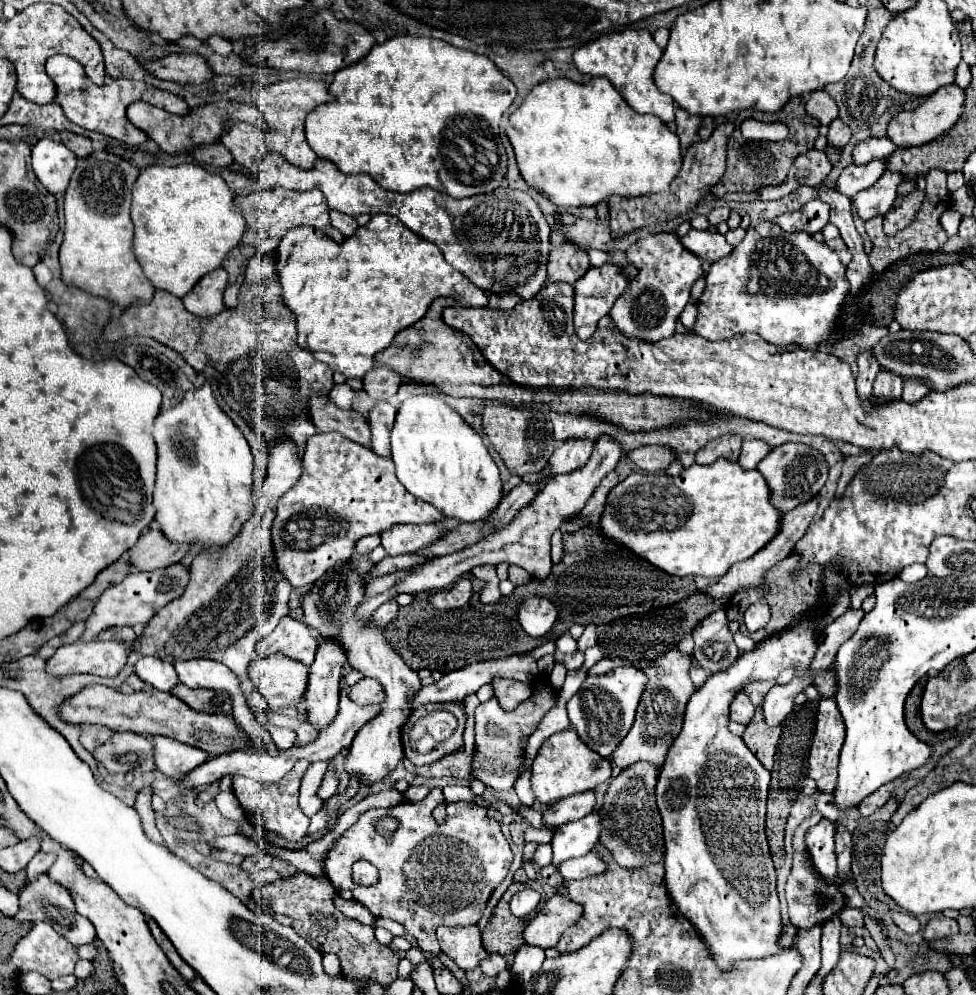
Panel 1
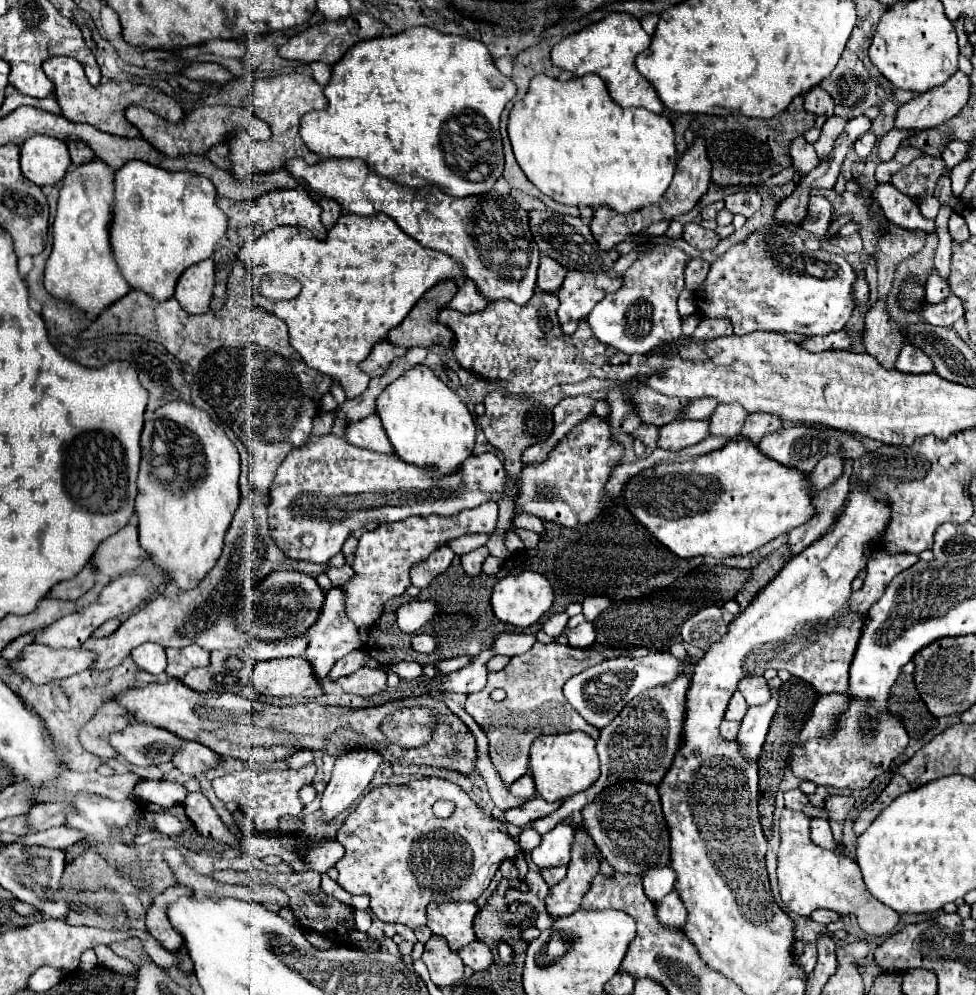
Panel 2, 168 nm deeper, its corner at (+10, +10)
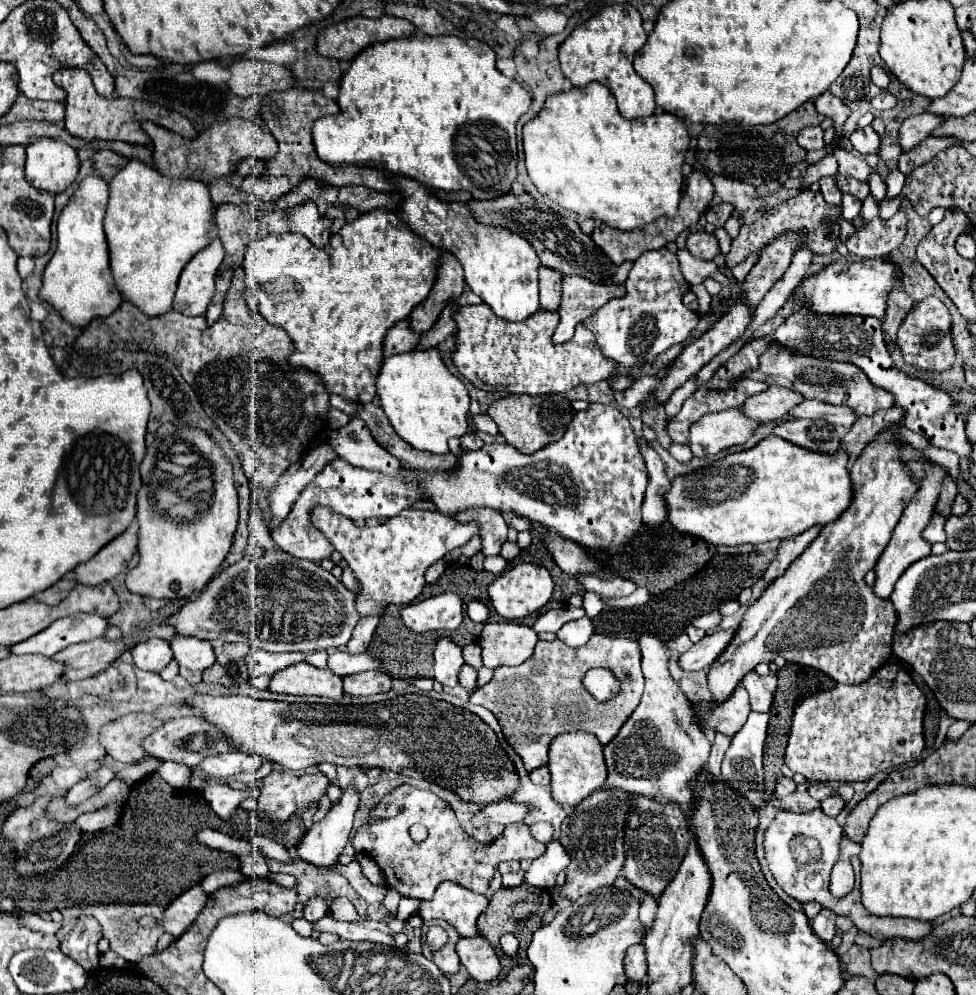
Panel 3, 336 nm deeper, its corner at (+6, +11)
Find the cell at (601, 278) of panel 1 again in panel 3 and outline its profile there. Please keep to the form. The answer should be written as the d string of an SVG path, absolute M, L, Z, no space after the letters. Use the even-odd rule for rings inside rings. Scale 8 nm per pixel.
M579 275L563 277L563 297L559 305L561 321L553 333L555 343L565 343L573 337L575 325L583 323L585 317L593 315L601 305L613 297L623 297L625 285L599 285Z

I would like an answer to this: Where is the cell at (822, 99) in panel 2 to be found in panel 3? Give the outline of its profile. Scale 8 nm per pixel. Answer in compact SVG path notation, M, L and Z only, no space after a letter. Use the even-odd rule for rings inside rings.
M825 91L823 95L819 95L815 99L815 107L821 115L833 119L833 129L835 129L837 135L841 135L843 133L843 123L849 117L849 107L839 97L831 95L829 91Z

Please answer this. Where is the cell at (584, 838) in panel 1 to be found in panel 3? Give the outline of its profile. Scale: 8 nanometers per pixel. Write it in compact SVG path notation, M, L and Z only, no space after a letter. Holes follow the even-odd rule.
M551 839L547 843L547 851L537 857L525 873L525 883L533 887L549 889L555 885L555 877L569 867L569 855L559 839Z

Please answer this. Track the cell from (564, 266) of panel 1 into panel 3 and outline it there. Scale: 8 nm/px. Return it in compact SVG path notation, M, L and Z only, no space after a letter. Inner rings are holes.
M539 267L539 291L541 291L541 309L557 309L561 299L561 279L557 271L549 267Z

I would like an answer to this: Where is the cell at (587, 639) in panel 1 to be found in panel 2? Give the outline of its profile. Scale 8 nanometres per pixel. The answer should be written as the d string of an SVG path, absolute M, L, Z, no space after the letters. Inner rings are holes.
M591 594L591 596L585 596L583 600L583 614L589 622L593 622L607 606L613 604L613 598L609 594Z

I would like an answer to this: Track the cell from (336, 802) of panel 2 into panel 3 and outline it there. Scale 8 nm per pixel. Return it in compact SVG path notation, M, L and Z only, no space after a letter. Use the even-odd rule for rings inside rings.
M349 785L345 789L341 789L343 795L339 799L339 803L331 805L331 809L325 813L323 819L315 821L311 825L311 829L305 833L305 837L301 839L301 843L297 845L297 855L305 861L311 861L315 865L321 865L321 867L329 867L329 865L335 865L347 839L349 839L349 833L351 833L351 827L353 827L353 815L359 807L359 789L355 785Z

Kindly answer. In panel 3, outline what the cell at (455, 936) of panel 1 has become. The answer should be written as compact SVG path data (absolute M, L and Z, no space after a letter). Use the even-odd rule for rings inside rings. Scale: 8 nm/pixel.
M443 881L433 899L421 903L421 919L433 921L443 919L457 929L461 937L475 937L477 935L477 917L487 909L489 899L477 895L457 883Z

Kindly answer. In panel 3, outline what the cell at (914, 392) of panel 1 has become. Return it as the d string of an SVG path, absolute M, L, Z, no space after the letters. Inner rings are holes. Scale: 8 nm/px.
M929 297L917 303L913 311L901 323L895 343L901 349L905 363L913 365L915 369L933 371L933 373L943 373L951 369L955 361L955 349L951 341L951 317L949 317L947 307L937 297Z

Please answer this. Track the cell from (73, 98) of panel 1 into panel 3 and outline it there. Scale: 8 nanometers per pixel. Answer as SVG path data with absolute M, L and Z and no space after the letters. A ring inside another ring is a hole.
M63 67L53 73L53 81L65 89L67 99L65 99L65 127L71 135L81 137L81 139L109 139L109 141L125 141L125 143L135 143L135 145L147 145L149 147L149 137L145 131L141 131L141 121L149 119L169 131L175 131L187 139L193 139L197 131L193 129L191 121L177 113L171 111L163 105L157 103L145 103L137 99L123 99L123 97L101 97L91 81L91 75L85 69L79 67ZM141 103L141 105L135 105Z

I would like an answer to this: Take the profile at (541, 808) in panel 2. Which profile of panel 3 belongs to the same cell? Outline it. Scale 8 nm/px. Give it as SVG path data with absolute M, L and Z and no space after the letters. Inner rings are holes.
M503 799L499 803L491 803L483 809L483 813L479 817L473 819L475 827L479 825L487 825L487 823L501 823L501 825L513 825L513 823L521 823L529 813L531 813L531 805L523 805L523 803L513 803L511 799Z

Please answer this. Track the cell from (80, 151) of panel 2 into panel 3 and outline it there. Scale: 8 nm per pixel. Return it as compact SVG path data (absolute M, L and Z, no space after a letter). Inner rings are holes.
M97 151L97 153L91 157L93 171L95 171L99 177L107 179L107 181L111 181L111 179L117 175L117 171L127 165L127 161L129 161L127 157L121 157L121 155L117 155L117 153L113 153L113 151Z

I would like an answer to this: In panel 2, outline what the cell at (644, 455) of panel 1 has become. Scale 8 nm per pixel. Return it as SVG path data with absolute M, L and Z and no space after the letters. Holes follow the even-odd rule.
M675 420L659 428L659 448L663 450L683 450L693 446L709 436L709 422L707 420Z

